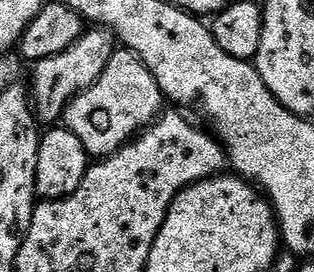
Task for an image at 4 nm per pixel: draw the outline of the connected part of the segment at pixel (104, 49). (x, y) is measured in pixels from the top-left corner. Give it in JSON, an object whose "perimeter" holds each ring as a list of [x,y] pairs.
{"perimeter":[[[94,26],[90,29],[83,31],[82,36],[75,44],[68,46],[58,56],[52,58],[44,58],[37,61],[33,65],[34,68],[34,88],[32,84],[32,100],[36,105],[36,112],[43,121],[54,120],[50,122],[58,122],[63,119],[66,105],[78,96],[81,92],[86,91],[87,88],[91,88],[93,84],[100,78],[100,74],[104,74],[104,70],[108,66],[108,62],[115,54],[116,36],[109,27],[106,26]]]}

